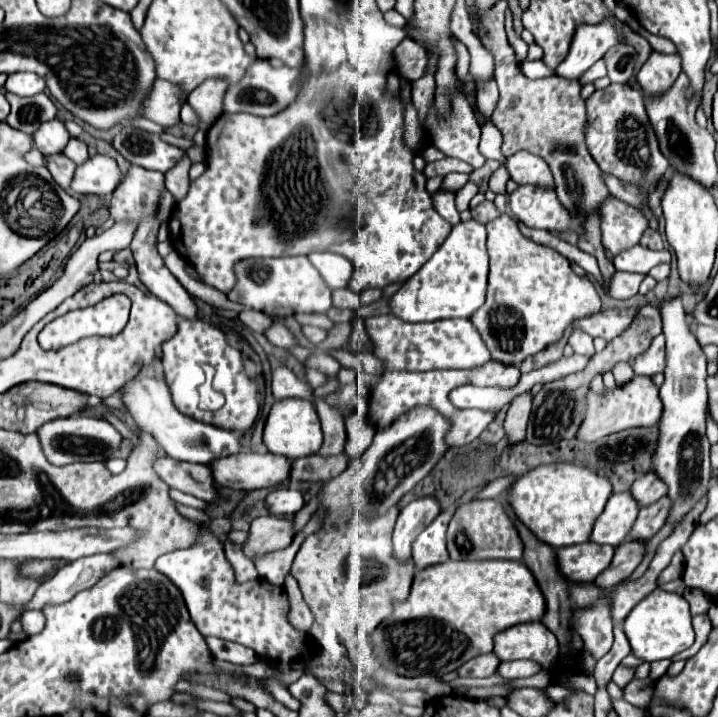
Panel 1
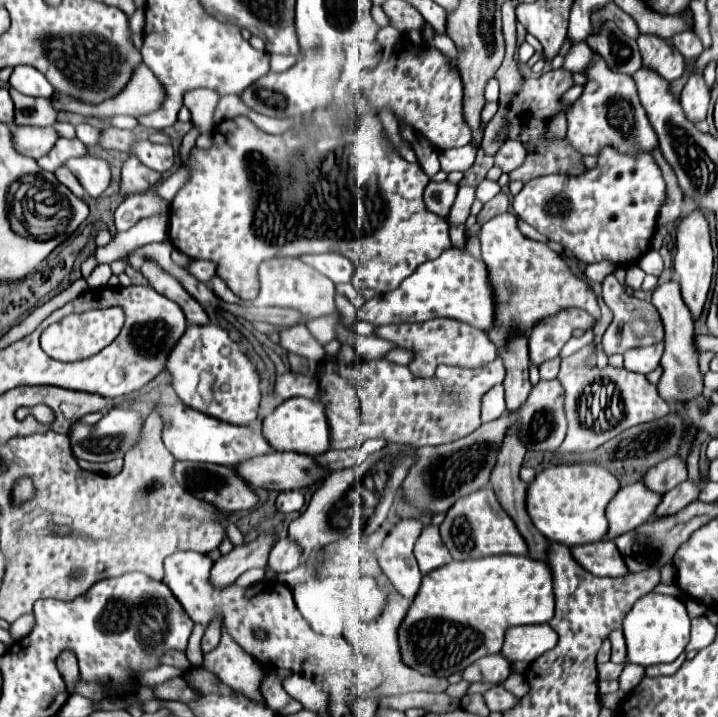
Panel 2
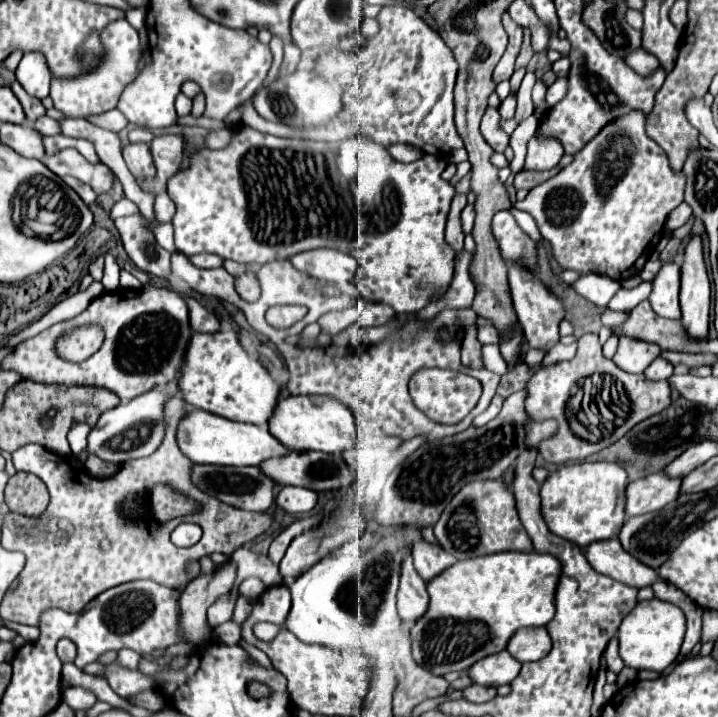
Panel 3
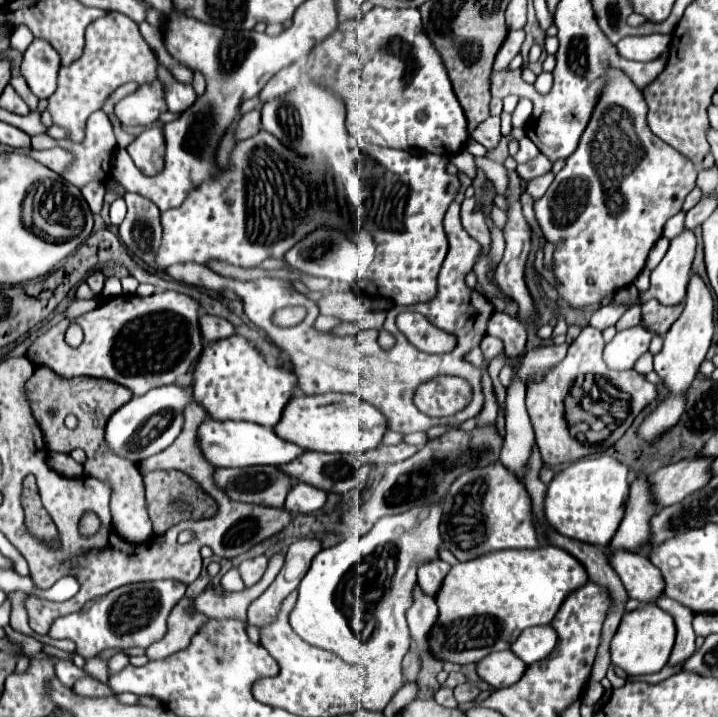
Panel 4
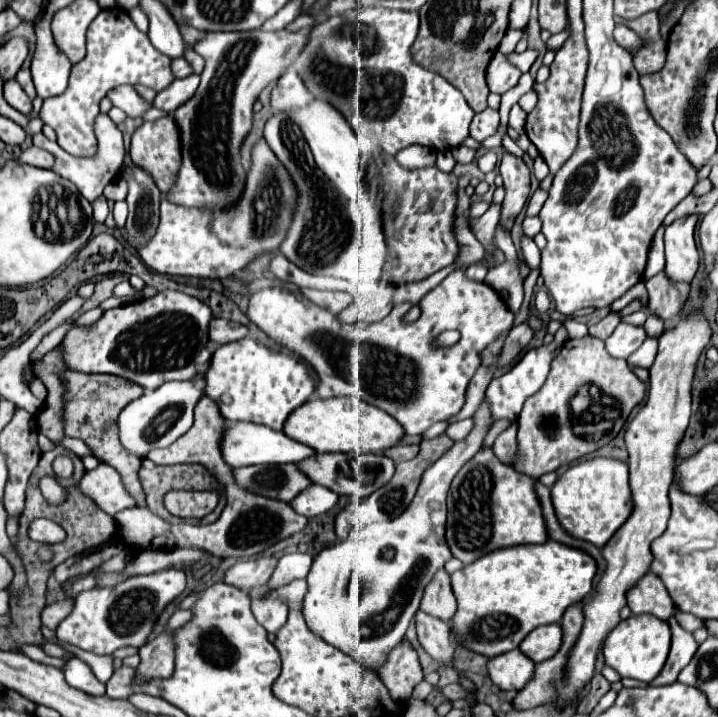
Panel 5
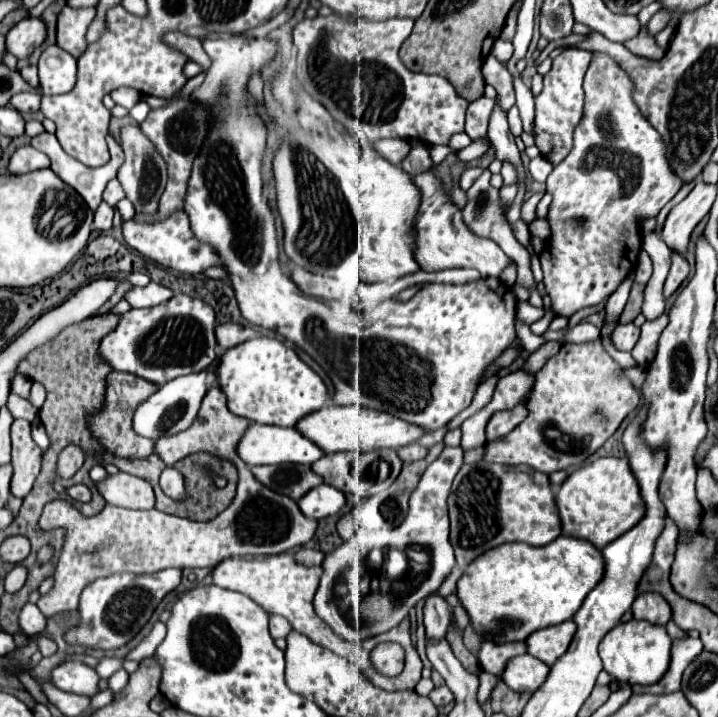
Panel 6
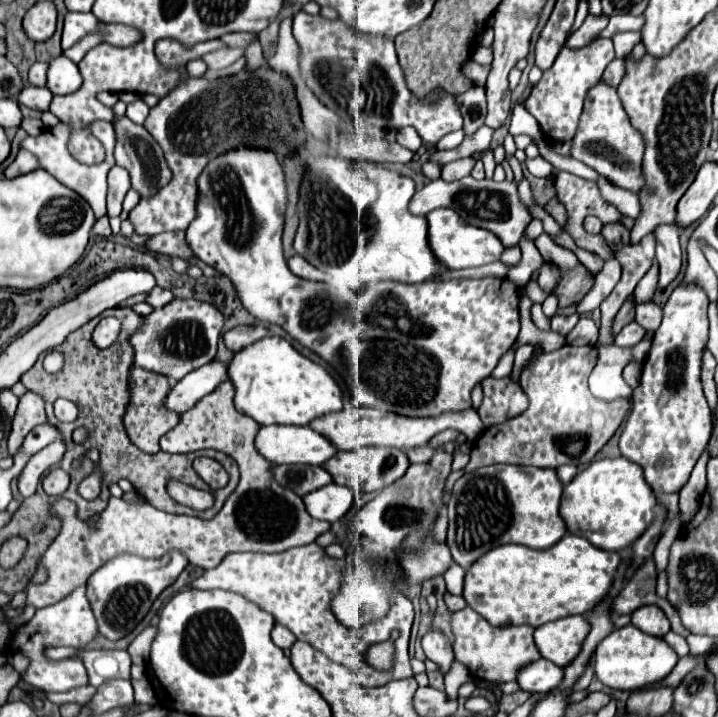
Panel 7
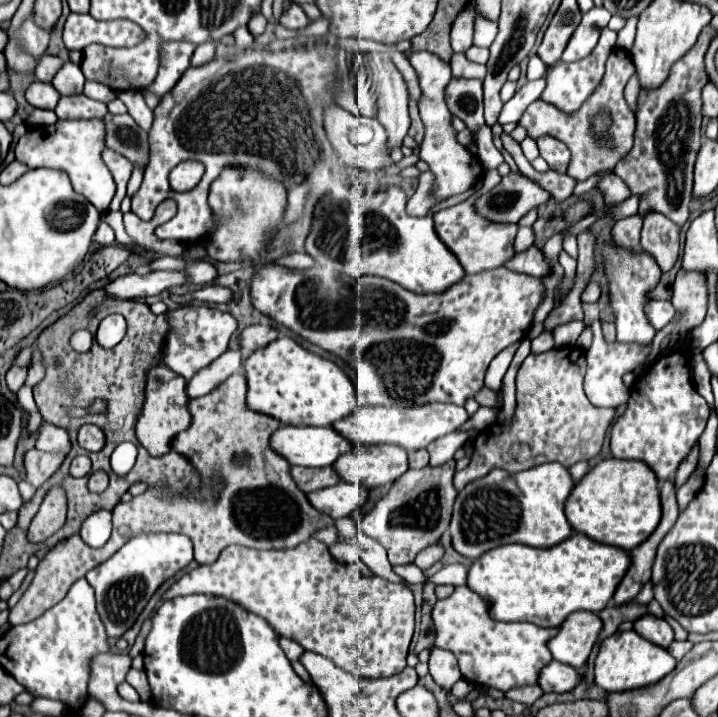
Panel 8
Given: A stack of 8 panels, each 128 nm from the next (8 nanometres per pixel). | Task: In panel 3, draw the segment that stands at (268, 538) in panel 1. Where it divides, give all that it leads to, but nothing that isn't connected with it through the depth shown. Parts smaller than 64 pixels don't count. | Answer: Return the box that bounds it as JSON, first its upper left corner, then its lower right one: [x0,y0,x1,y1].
[180,560,236,644]

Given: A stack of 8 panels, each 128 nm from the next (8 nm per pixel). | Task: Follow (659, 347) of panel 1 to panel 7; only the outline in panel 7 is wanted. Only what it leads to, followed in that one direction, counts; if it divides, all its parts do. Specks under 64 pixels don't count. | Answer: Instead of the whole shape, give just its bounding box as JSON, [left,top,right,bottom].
[614,322,646,389]

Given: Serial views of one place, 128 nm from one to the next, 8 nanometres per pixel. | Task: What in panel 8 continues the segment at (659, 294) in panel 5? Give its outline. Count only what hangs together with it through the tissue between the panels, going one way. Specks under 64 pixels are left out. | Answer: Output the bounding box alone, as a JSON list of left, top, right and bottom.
[640,212,680,272]

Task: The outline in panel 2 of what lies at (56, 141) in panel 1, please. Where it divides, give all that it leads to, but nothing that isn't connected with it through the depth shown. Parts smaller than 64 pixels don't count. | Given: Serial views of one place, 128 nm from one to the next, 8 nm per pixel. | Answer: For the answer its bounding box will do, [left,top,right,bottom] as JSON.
[12,126,60,158]

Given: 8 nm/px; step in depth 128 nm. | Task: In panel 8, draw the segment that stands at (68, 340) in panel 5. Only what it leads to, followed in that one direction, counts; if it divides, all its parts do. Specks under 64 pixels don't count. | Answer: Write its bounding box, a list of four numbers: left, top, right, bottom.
[160,304,236,380]

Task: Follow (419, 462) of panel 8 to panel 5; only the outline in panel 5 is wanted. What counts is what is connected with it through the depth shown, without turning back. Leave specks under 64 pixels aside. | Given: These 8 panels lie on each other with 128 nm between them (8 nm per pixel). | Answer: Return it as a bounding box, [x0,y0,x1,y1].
[382,444,420,464]

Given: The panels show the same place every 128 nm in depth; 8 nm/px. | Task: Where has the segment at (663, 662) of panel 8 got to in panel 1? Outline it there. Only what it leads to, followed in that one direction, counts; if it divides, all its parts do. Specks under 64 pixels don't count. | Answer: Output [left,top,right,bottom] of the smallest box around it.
[624,588,694,662]

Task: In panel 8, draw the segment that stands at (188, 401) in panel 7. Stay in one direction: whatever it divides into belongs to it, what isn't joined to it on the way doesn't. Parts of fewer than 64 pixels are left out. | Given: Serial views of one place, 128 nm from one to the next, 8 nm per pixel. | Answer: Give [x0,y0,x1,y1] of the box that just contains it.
[186,350,244,398]

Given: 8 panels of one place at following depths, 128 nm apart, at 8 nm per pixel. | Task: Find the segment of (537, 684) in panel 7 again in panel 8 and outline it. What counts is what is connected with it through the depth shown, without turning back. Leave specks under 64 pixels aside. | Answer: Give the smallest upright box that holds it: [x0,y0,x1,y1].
[538,660,580,692]

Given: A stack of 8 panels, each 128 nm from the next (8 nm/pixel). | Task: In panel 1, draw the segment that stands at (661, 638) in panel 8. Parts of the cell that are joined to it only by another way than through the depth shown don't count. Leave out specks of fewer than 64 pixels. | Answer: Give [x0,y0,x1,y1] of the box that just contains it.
[556,542,614,584]

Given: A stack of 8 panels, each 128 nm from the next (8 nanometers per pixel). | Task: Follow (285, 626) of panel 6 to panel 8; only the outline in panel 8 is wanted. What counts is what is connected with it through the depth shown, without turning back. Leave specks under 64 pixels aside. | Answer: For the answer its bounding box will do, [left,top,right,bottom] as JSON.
[280,636,304,660]

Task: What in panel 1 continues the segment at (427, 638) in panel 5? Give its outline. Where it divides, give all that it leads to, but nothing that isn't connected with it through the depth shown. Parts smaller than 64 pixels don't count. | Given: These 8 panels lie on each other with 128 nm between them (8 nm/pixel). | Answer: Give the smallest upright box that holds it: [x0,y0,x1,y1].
[394,496,440,558]

